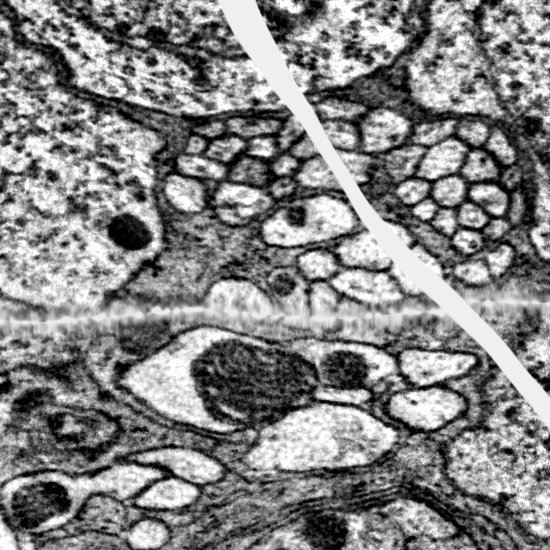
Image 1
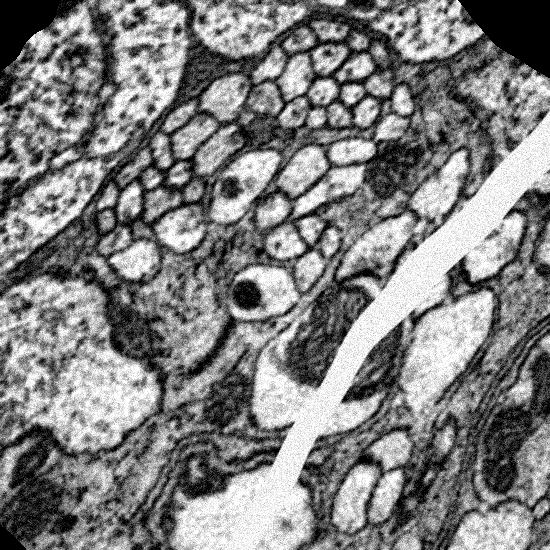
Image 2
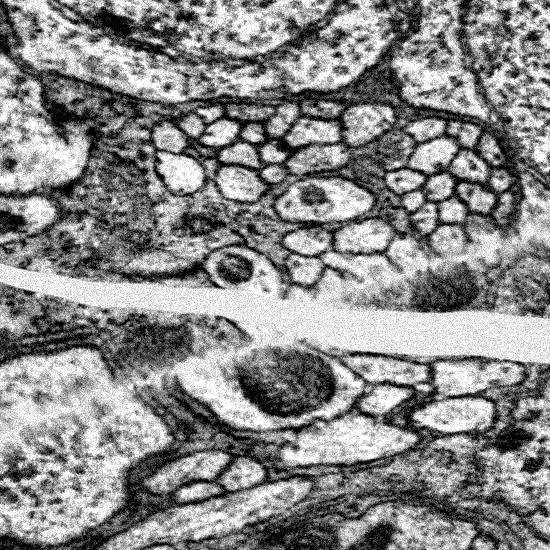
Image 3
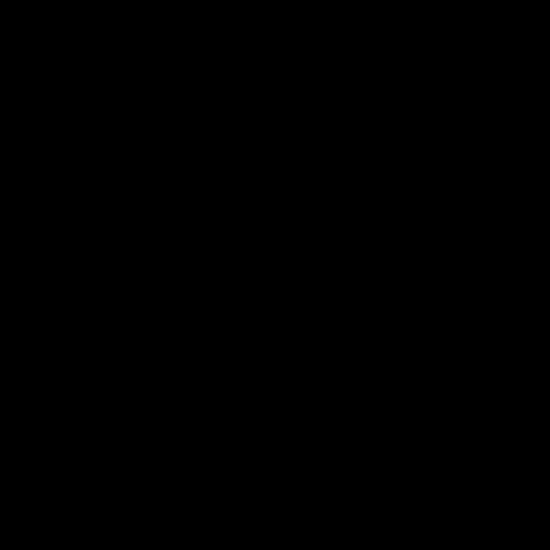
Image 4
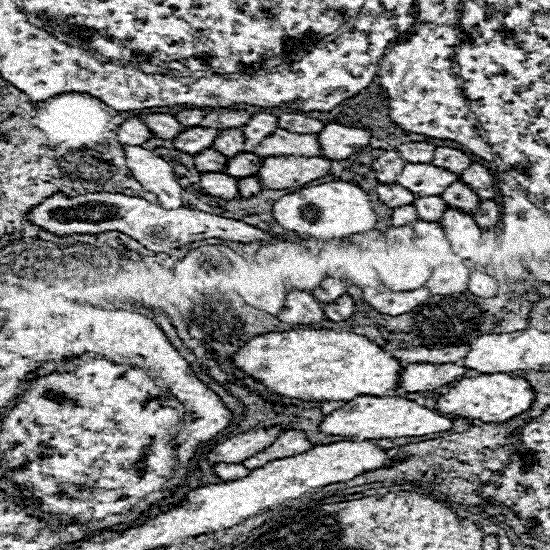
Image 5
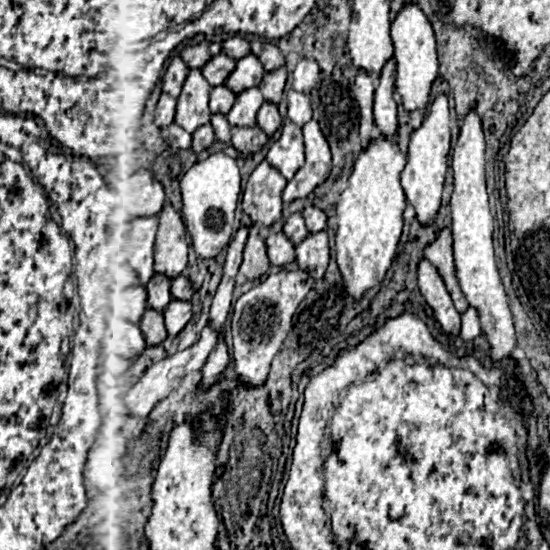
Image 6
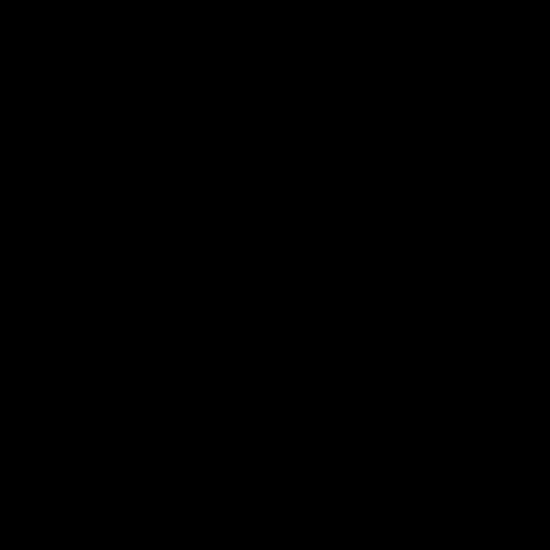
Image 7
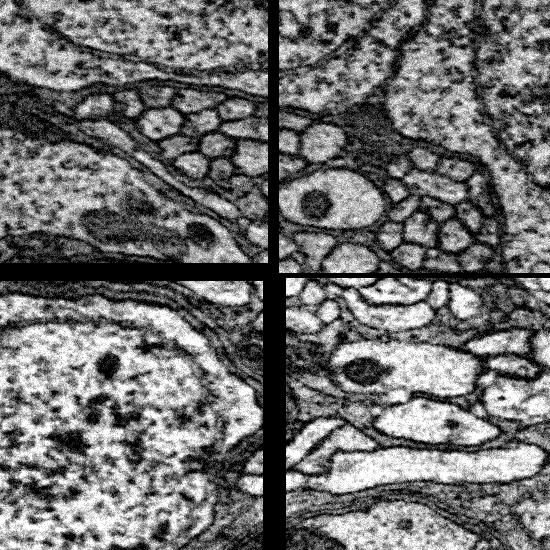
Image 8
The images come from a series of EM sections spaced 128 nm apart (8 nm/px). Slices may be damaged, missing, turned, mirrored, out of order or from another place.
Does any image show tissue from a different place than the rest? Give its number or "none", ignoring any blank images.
none

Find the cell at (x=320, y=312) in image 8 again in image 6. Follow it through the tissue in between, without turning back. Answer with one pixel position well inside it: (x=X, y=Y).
(x=316, y=218)

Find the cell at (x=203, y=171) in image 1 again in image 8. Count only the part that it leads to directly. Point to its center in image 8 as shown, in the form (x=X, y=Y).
(x=97, y=106)

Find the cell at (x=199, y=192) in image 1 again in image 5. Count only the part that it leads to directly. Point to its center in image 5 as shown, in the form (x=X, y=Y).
(x=154, y=173)

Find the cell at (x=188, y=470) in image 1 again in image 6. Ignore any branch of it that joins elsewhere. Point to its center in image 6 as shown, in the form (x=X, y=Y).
(x=440, y=253)

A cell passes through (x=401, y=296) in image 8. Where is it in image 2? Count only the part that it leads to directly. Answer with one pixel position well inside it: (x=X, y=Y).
(x=343, y=152)

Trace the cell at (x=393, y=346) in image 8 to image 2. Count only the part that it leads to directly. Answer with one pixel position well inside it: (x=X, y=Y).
(x=303, y=376)

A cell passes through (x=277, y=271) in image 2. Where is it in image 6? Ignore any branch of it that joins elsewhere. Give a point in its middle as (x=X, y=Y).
(x=261, y=318)

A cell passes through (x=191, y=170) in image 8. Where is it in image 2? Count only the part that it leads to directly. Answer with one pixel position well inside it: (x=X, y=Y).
(x=172, y=232)

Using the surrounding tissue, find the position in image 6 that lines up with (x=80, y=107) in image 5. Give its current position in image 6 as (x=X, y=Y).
(x=95, y=455)

